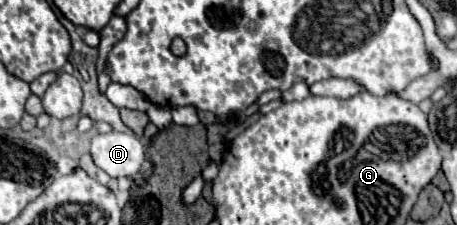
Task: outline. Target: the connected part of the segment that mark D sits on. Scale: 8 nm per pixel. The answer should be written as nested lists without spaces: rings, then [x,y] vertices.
[[[129,133],[97,135],[89,151],[97,167],[111,177],[131,177],[145,163],[145,145]]]

